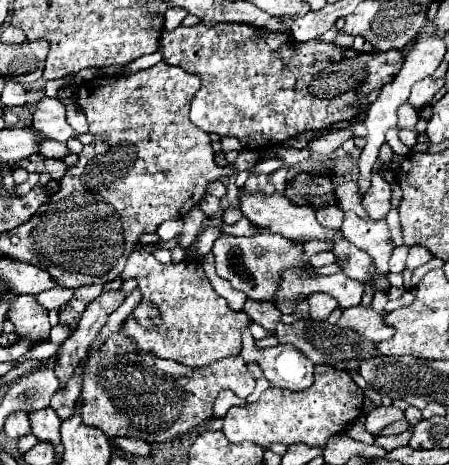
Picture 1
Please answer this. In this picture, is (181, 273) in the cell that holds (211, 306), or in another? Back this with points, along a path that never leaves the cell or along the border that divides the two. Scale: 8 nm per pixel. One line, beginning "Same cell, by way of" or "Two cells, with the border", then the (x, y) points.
Same cell, by way of (202, 287)

